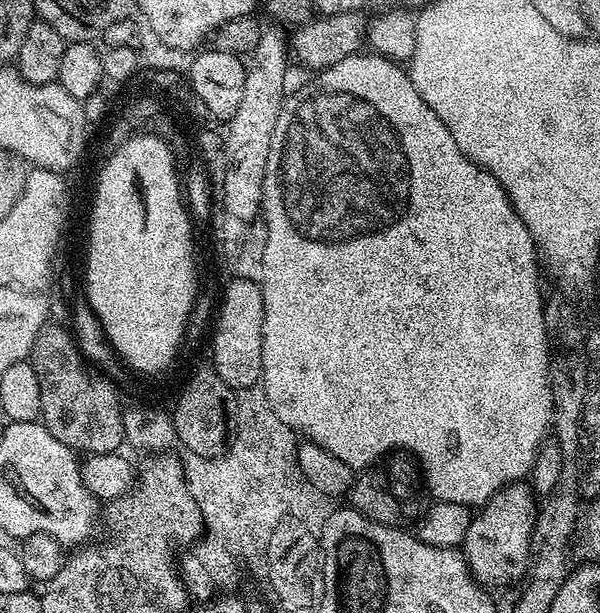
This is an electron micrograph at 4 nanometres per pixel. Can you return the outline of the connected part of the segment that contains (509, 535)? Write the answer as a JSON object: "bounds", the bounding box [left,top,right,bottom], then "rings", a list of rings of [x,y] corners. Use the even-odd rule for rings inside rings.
{"bounds":[461,481,537,588],"rings":[[[526,481],[510,482],[474,511],[461,553],[480,586],[506,588],[518,582],[526,572],[527,560],[531,557],[531,533],[535,531],[537,517],[535,501],[536,495]]]}

